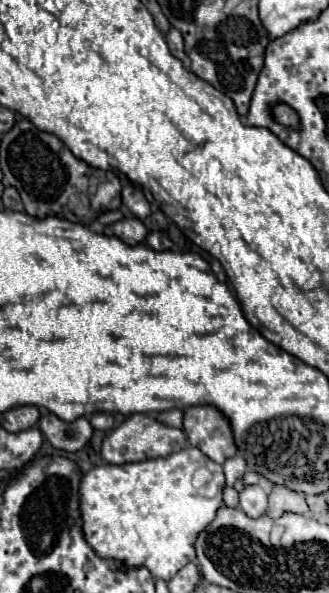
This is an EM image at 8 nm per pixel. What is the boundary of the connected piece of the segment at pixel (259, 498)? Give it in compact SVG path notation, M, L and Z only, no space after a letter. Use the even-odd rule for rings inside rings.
M246 486L240 492L240 510L246 516L258 518L266 512L266 508L268 508L268 498L260 486Z

